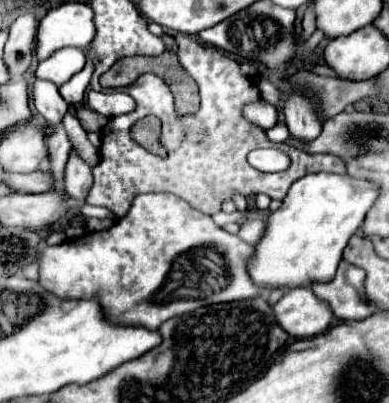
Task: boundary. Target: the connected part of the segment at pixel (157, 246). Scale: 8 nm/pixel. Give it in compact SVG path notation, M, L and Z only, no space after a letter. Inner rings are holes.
M141 194L131 204L127 216L117 220L109 230L89 232L89 236L47 246L41 254L39 282L47 292L59 298L99 296L99 302L111 320L131 326L143 324L149 330L157 330L169 318L183 316L199 306L247 300L263 294L265 288L253 284L247 274L247 260L251 256L253 246L219 228L211 216L191 208L185 200L173 194Z

